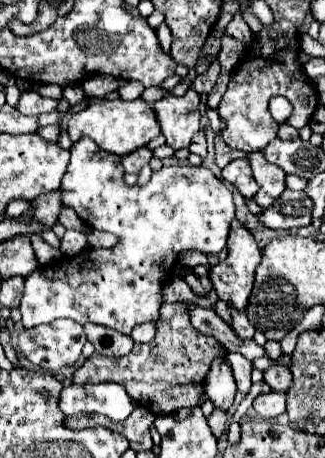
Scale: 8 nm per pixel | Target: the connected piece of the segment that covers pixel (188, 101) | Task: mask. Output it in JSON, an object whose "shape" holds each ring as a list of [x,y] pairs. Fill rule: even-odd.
{"shape":[[[187,89],[183,97],[167,95],[153,105],[155,115],[161,123],[161,133],[167,139],[167,145],[173,149],[189,147],[191,137],[201,129],[199,125],[199,95],[193,89]]]}

